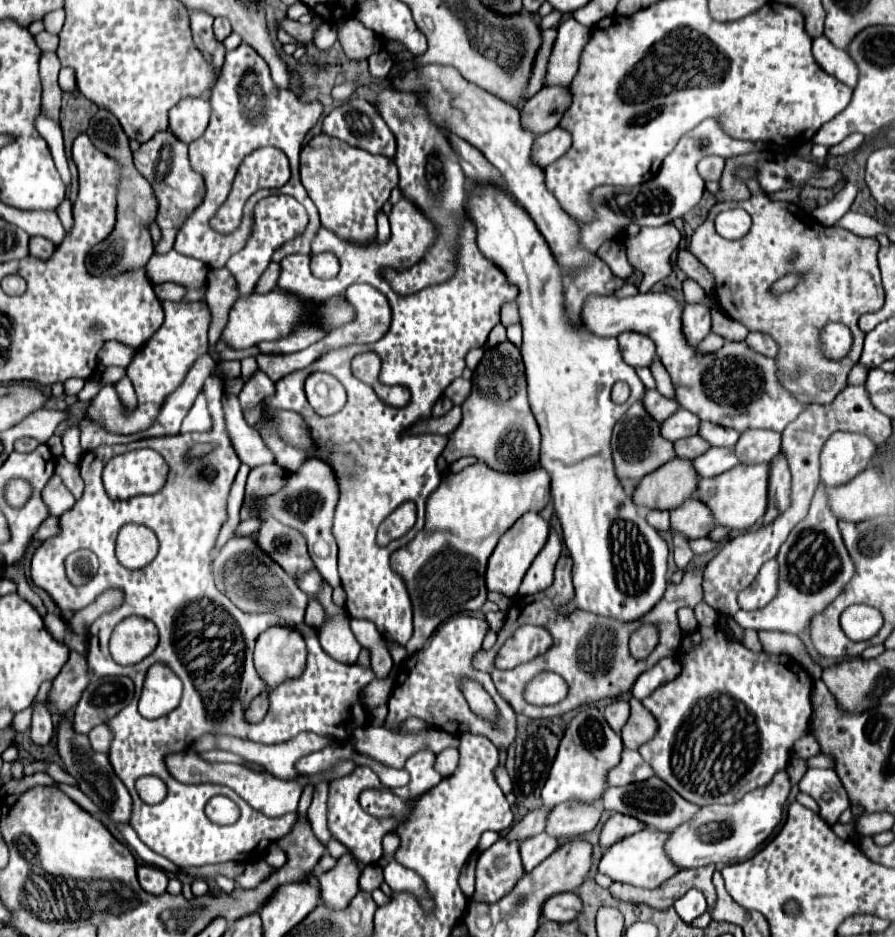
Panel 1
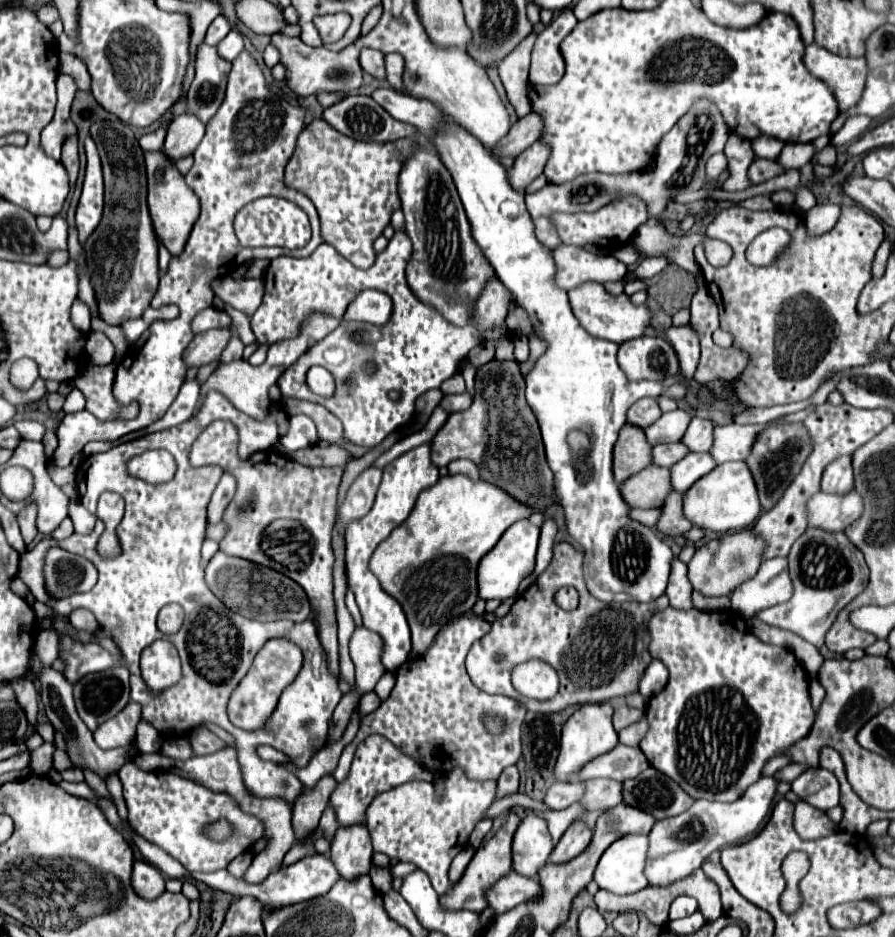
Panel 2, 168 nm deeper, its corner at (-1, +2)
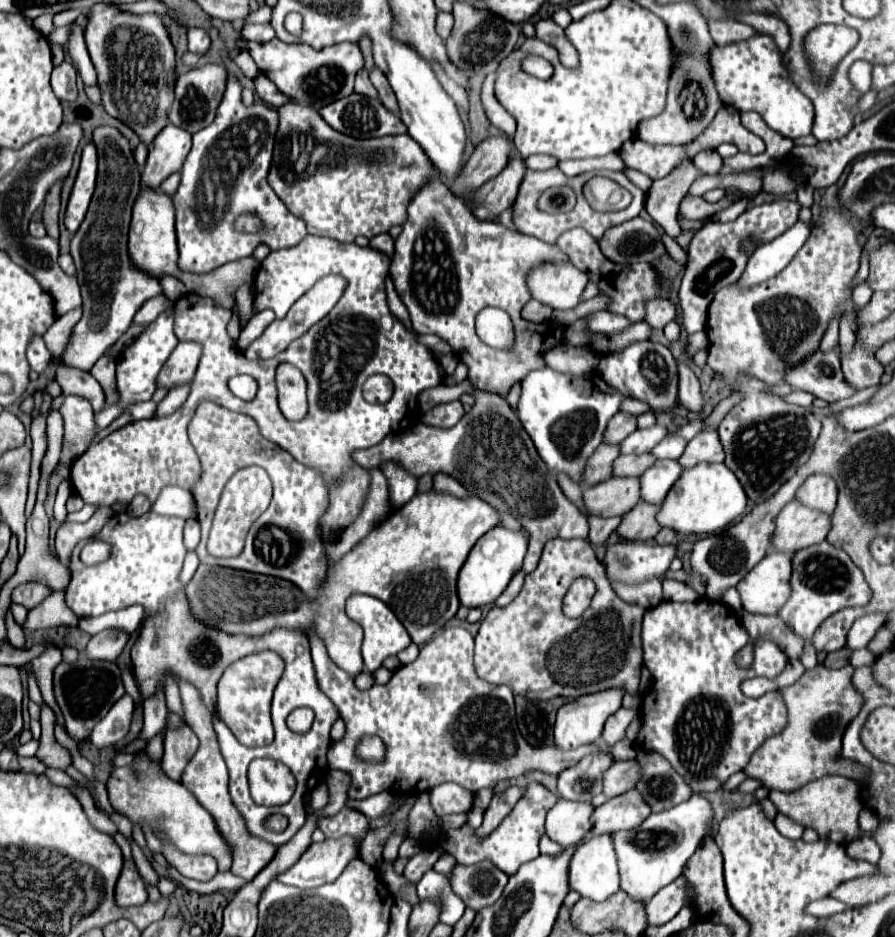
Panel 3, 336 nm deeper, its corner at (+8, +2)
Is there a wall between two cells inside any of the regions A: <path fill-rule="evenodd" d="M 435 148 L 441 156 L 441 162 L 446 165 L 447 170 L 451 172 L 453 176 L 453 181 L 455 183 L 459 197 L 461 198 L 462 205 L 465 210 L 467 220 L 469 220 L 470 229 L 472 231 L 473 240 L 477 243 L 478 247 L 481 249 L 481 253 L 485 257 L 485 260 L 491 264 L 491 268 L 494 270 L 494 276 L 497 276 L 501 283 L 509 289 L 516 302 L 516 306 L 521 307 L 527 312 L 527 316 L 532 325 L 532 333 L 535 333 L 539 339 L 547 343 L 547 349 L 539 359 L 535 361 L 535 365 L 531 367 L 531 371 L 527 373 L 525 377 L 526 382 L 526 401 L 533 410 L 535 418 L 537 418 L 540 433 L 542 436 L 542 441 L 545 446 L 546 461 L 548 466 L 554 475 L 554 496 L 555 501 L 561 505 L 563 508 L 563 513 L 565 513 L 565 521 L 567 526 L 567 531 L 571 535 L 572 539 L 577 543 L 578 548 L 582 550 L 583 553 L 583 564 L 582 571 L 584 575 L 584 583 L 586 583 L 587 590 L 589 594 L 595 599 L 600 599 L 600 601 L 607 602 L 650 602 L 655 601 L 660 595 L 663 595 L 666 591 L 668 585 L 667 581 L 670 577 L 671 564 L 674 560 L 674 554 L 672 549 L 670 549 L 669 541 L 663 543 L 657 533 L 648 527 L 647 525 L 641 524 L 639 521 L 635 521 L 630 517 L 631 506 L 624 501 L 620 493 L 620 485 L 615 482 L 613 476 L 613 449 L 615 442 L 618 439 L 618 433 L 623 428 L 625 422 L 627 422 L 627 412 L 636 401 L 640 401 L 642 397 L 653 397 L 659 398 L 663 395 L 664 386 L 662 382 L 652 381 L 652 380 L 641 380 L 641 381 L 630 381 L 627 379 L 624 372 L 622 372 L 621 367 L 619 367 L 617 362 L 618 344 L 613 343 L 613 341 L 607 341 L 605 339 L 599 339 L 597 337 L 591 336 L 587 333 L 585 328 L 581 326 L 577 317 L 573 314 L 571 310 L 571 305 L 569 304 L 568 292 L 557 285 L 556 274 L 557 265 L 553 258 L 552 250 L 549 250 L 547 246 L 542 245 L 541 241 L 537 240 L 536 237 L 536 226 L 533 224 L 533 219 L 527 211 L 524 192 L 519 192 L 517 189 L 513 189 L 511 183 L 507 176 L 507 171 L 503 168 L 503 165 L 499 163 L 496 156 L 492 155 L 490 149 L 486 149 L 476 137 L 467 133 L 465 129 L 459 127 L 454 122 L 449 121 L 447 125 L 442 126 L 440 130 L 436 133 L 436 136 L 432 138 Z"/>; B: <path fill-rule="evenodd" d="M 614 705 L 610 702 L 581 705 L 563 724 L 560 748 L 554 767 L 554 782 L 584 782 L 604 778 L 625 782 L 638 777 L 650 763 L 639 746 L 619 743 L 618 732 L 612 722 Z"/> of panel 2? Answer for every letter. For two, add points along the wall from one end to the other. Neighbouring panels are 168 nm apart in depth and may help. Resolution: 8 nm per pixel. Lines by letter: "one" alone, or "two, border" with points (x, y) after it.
A: one
B: two, border (619, 743), (607, 752), (587, 762), (576, 773), (577, 780)

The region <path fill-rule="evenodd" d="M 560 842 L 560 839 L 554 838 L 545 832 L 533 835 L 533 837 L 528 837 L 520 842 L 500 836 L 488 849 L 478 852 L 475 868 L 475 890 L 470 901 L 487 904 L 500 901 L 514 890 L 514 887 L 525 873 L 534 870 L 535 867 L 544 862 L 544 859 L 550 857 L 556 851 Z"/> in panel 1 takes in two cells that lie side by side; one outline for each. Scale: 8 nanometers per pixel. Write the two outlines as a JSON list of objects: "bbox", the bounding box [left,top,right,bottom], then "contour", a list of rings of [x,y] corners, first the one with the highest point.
[{"bbox":[519,832,560,872],"contour":[[[543,832],[533,837],[528,837],[519,842],[520,857],[524,872],[534,870],[540,863],[552,855],[560,844],[560,839],[554,838]]]},{"bbox":[470,836,524,904],"contour":[[[500,836],[488,849],[478,852],[475,868],[475,890],[473,895],[471,895],[470,901],[487,904],[496,903],[514,890],[514,887],[524,875],[519,842]]]}]

